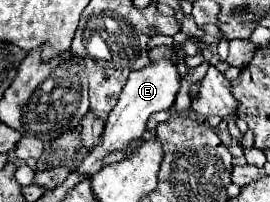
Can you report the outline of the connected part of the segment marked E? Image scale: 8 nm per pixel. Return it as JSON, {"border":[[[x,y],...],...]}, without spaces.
{"border":[[[157,60],[151,66],[147,66],[145,70],[137,70],[133,76],[129,76],[117,106],[111,110],[107,122],[105,122],[105,130],[101,134],[101,142],[97,146],[93,146],[85,158],[77,164],[75,172],[81,176],[89,176],[93,178],[101,168],[103,168],[103,158],[109,156],[115,150],[121,150],[125,146],[129,146],[131,142],[143,138],[145,134],[145,124],[147,118],[153,112],[161,112],[161,110],[171,110],[173,102],[175,102],[175,94],[179,90],[179,72],[175,68],[175,64],[171,60]]]}

